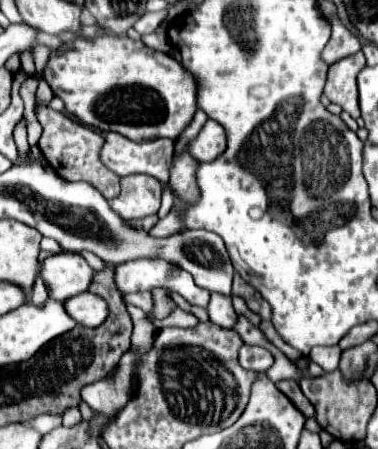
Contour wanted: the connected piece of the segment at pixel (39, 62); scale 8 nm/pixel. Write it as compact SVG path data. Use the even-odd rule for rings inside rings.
M37 45L33 49L33 57L35 57L35 67L37 67L37 73L39 73L39 79L43 79L43 69L47 65L49 55L51 55L51 49L45 47L45 45Z

